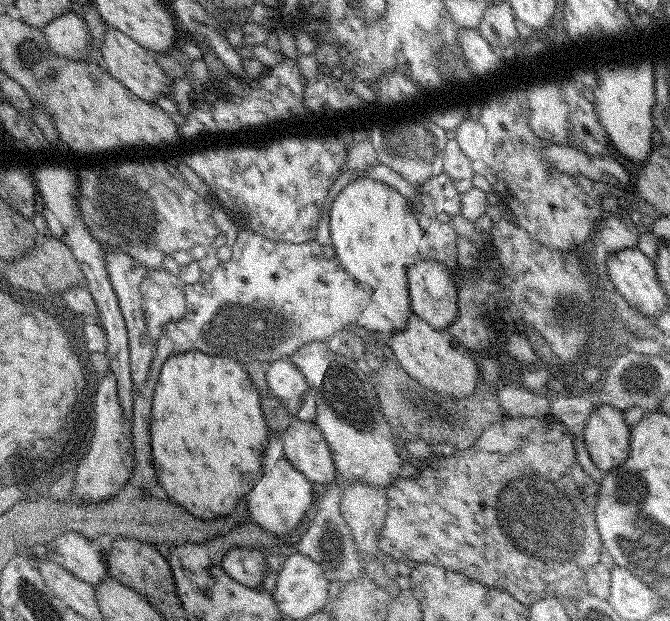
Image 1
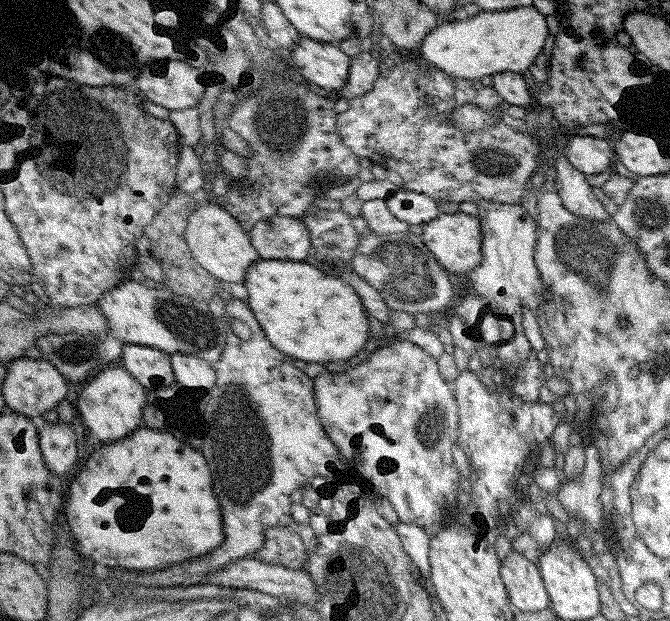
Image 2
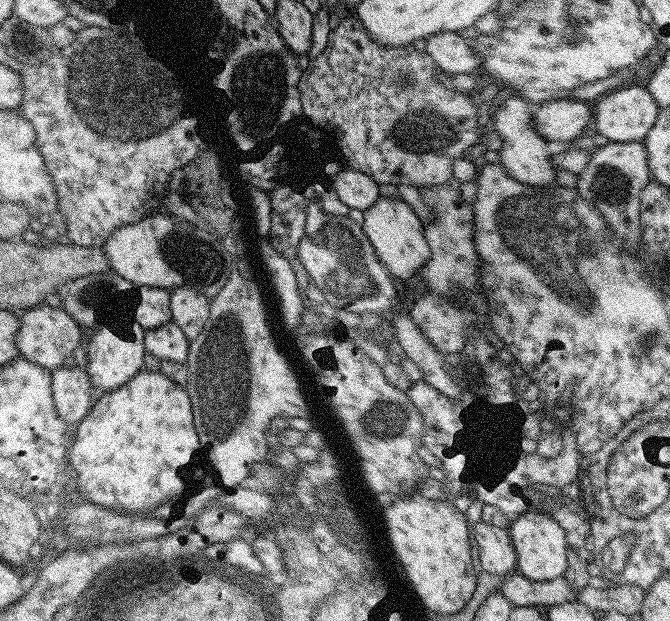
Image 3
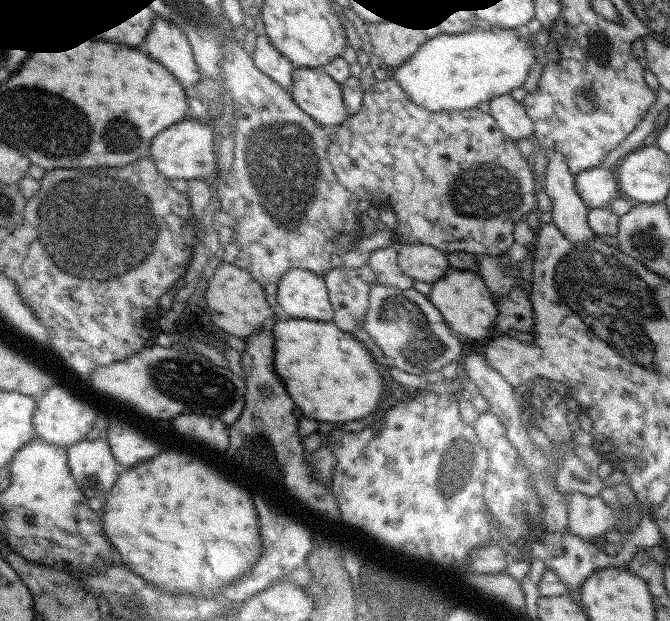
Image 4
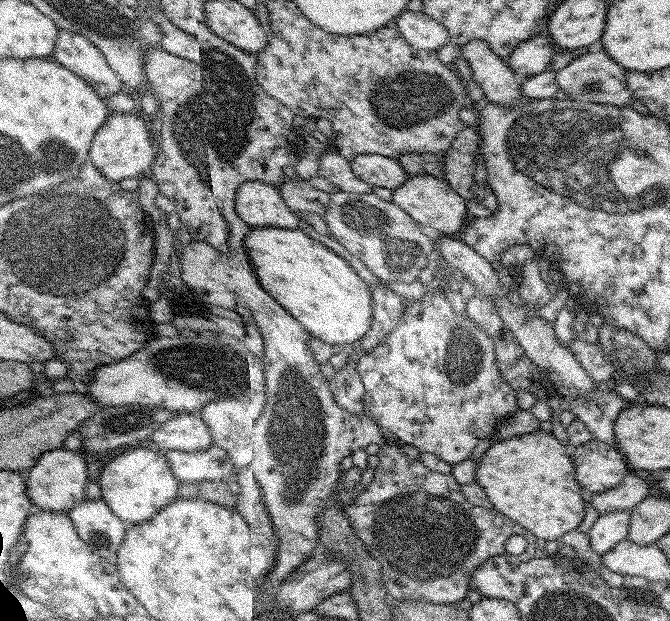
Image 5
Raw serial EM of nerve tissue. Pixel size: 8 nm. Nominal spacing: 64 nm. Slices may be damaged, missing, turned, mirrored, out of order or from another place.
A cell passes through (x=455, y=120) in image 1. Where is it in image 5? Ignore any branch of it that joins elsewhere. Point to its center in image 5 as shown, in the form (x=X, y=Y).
(x=429, y=201)

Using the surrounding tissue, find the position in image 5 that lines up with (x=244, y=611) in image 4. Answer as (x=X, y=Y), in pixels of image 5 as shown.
(x=275, y=601)

